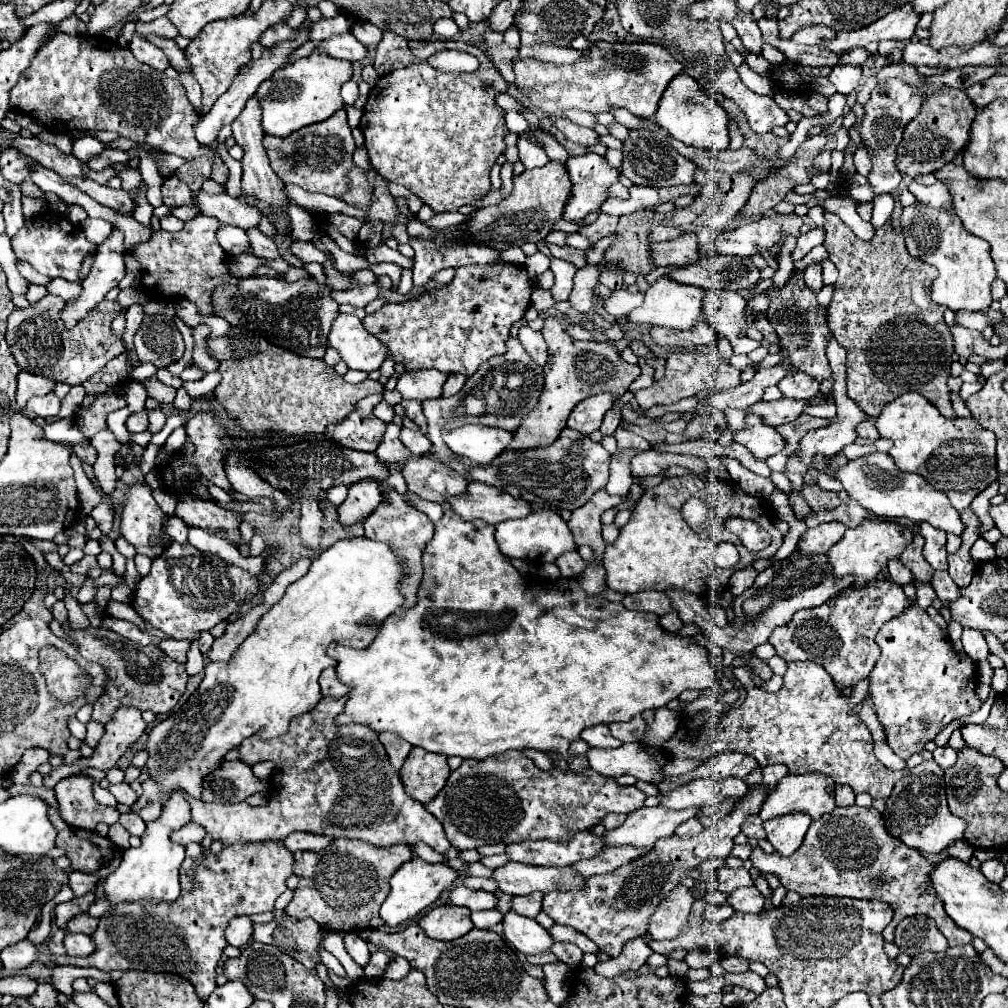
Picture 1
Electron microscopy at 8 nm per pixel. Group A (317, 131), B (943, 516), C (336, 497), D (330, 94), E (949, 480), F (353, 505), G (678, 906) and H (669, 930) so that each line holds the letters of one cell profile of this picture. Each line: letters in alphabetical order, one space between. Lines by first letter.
A
B
C
D
E
F
G H

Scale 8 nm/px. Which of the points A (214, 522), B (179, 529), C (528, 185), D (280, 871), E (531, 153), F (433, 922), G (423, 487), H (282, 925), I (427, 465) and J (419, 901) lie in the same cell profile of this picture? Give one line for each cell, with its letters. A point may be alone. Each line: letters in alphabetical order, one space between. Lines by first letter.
A
B
C
D
E
F
G I
H
J

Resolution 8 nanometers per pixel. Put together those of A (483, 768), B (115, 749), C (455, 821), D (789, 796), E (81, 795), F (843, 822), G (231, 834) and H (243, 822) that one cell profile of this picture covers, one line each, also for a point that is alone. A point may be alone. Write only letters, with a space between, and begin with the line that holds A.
A C
B
D
E
F
G H

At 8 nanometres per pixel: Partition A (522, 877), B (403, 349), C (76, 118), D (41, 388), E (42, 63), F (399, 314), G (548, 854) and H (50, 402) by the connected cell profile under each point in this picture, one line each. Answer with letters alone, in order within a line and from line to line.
A
B F
C E
D
G
H

